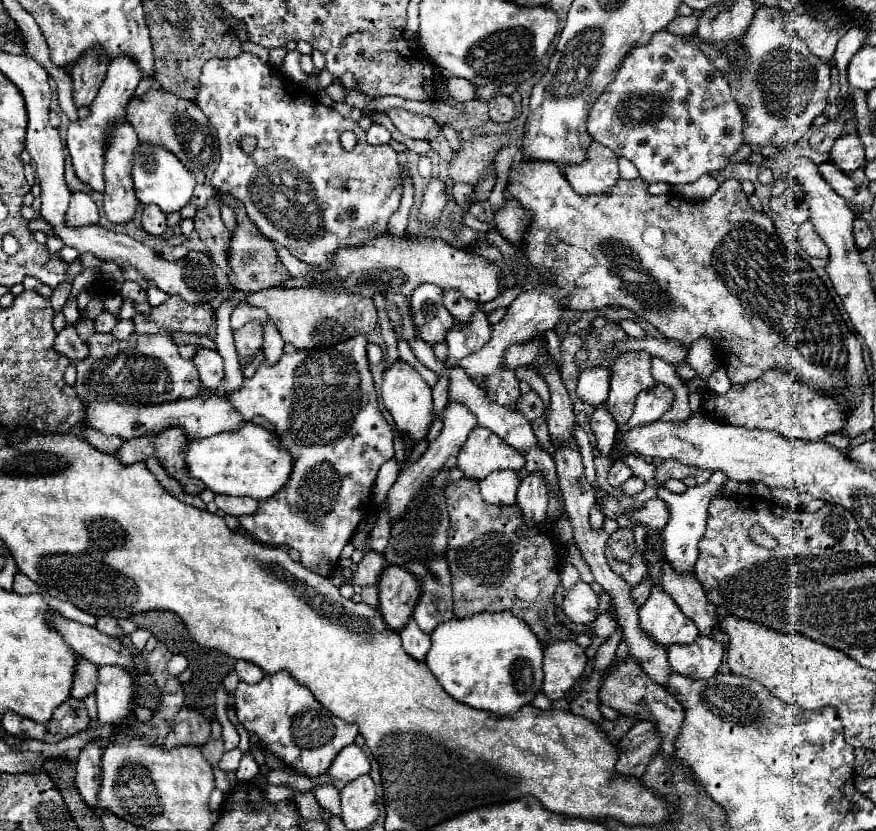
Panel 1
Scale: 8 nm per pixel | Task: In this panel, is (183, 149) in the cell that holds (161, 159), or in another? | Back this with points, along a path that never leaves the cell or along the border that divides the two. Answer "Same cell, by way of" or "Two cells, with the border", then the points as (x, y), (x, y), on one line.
Two cells, with the border (140, 143), (147, 143), (166, 148), (169, 152), (171, 152), (171, 154), (174, 154), (193, 173), (193, 176), (196, 180), (196, 186), (190, 203)

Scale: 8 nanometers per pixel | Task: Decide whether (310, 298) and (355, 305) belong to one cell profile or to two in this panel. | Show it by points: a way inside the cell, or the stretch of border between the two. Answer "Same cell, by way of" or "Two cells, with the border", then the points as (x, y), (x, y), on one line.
Same cell, by way of (334, 314)

